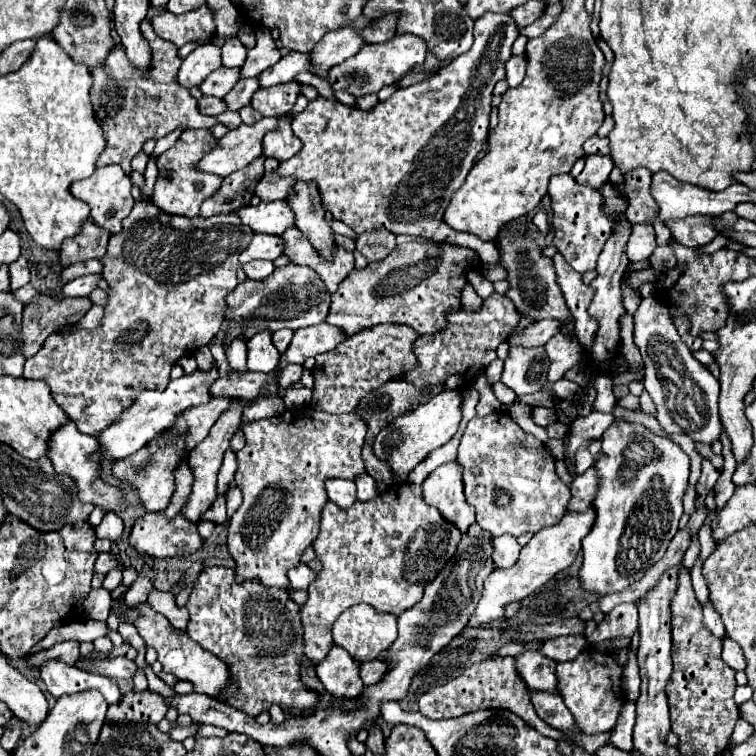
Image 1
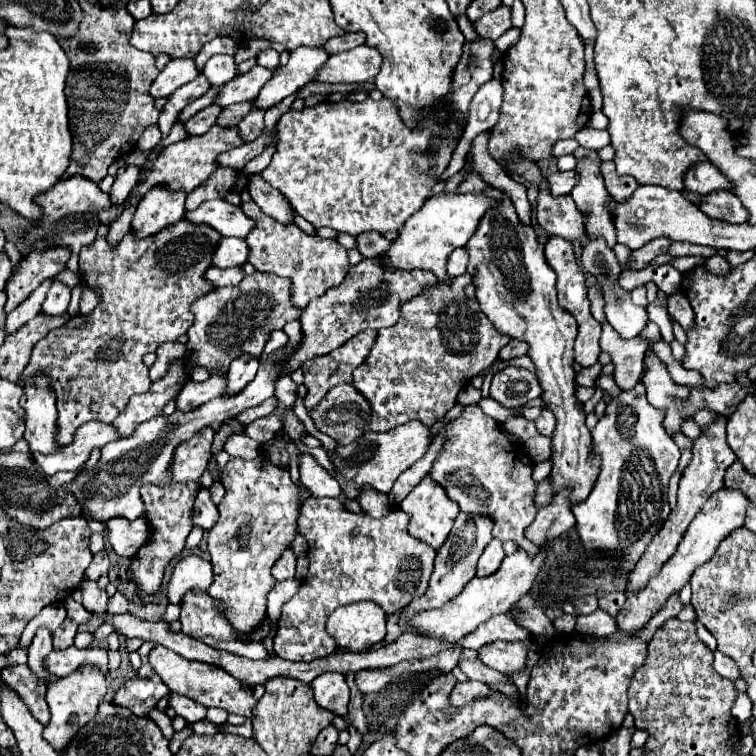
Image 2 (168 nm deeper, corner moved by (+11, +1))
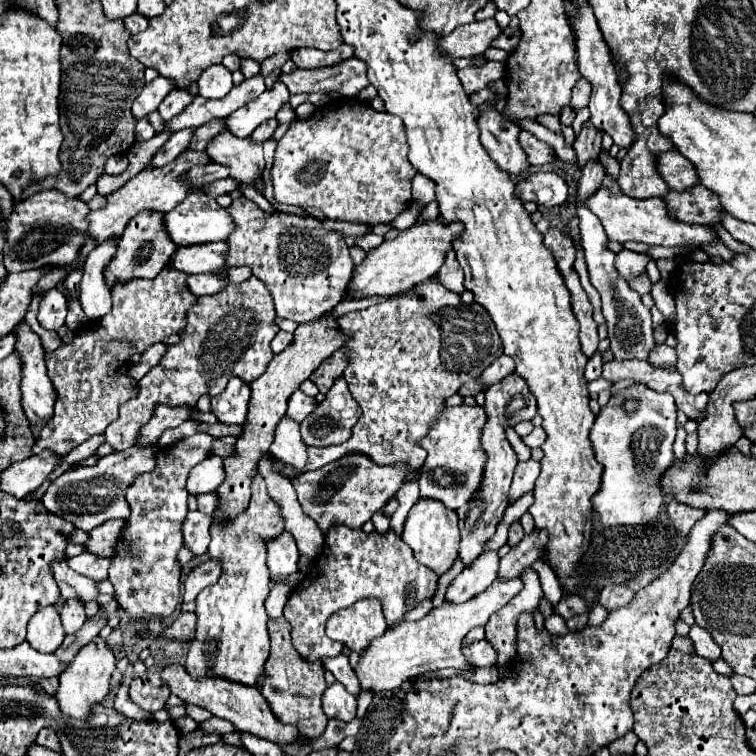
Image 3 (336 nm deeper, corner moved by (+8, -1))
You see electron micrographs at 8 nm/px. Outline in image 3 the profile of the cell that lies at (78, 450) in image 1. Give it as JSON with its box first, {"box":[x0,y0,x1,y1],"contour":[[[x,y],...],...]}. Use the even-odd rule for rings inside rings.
{"box":[16,321,56,437],"contour":[[[22,321],[16,327],[18,333],[18,341],[16,341],[16,351],[20,353],[22,361],[24,361],[24,373],[22,373],[22,407],[24,413],[30,421],[32,433],[34,437],[40,437],[40,429],[44,429],[44,425],[50,423],[52,415],[54,415],[54,403],[56,403],[56,387],[52,385],[50,377],[46,375],[46,361],[44,361],[44,347],[40,343],[40,337]]]}

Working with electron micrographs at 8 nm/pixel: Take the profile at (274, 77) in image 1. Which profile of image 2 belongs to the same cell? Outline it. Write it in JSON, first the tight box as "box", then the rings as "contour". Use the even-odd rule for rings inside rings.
{"box":[215,65,271,107],"contour":[[[255,65],[251,71],[237,75],[235,79],[231,79],[229,83],[225,83],[219,91],[219,95],[215,97],[215,105],[219,107],[227,107],[231,103],[241,103],[241,101],[251,101],[259,95],[261,87],[271,79],[271,71],[263,69],[259,65]]]}

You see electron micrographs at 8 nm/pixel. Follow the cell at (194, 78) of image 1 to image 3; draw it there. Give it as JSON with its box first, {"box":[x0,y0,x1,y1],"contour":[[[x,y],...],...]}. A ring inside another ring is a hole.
{"box":[132,77,176,119],"contour":[[[156,77],[154,81],[146,83],[142,93],[132,105],[132,113],[136,113],[136,119],[146,117],[148,113],[156,111],[158,105],[164,101],[164,97],[176,87],[176,81],[170,77]]]}

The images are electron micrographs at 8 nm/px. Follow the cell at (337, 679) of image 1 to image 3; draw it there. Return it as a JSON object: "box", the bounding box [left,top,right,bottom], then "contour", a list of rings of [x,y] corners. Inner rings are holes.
{"box":[322,681,356,721],"contour":[[[334,681],[322,695],[322,709],[330,719],[352,721],[356,717],[356,699],[344,689],[344,685]]]}

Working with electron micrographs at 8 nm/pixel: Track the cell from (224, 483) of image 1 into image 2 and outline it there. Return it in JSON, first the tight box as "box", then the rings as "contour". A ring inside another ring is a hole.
{"box":[193,489,219,531],"contour":[[[201,489],[195,497],[193,505],[193,527],[201,527],[203,531],[209,531],[219,519],[217,507],[209,497],[209,489]]]}

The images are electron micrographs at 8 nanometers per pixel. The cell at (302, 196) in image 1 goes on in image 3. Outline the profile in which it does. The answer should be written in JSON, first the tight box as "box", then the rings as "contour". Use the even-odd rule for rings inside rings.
{"box":[206,131,264,187],"contour":[[[228,131],[220,133],[220,137],[212,139],[212,145],[206,147],[212,161],[218,161],[222,165],[230,167],[230,175],[244,183],[256,187],[256,181],[262,177],[264,169],[264,157],[262,157],[262,145],[240,139]]]}

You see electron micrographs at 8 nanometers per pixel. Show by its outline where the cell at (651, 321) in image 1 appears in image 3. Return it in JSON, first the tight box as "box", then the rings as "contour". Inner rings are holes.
{"box":[630,273,652,295],"contour":[[[642,273],[640,277],[636,277],[630,285],[632,285],[632,289],[634,289],[634,291],[638,291],[640,295],[648,295],[648,293],[650,293],[650,289],[652,289],[652,283],[650,283],[650,279],[648,279],[648,275],[646,275],[646,273]]]}

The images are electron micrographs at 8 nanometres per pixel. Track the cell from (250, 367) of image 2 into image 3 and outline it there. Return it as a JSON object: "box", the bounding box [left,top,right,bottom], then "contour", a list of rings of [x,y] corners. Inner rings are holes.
{"box":[212,377,250,423],"contour":[[[232,377],[224,393],[212,397],[212,413],[222,423],[244,423],[250,401],[250,385],[240,377]]]}

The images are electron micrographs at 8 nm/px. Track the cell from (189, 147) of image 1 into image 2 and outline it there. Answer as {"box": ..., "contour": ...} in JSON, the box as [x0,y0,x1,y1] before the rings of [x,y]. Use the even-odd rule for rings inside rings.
{"box":[131,187,185,239],"contour":[[[153,187],[137,205],[131,221],[135,239],[157,235],[163,227],[181,221],[185,215],[185,193],[167,191],[165,187]]]}

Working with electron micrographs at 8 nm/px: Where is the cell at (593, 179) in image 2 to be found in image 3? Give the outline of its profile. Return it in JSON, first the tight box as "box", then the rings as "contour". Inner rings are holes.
{"box":[572,125,602,169],"contour":[[[584,125],[582,133],[576,137],[572,149],[576,151],[576,163],[582,169],[586,163],[596,161],[600,155],[600,147],[602,147],[602,131],[594,129],[592,125]]]}

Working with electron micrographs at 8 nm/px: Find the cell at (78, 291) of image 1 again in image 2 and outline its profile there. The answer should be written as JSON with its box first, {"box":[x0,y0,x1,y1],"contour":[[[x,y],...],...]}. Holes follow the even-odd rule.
{"box":[41,283,71,315],"contour":[[[53,283],[47,293],[47,299],[43,301],[41,311],[45,311],[47,315],[63,315],[67,311],[69,299],[71,299],[71,289],[63,283]]]}

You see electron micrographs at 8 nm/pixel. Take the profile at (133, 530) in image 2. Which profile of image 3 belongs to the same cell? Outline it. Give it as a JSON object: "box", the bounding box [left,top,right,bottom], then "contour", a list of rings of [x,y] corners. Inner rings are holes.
{"box":[86,519,126,557],"contour":[[[112,519],[112,521],[106,521],[104,525],[92,529],[90,539],[86,543],[88,551],[94,555],[100,555],[100,557],[114,557],[112,553],[116,553],[116,545],[120,541],[124,525],[126,525],[124,519]]]}

